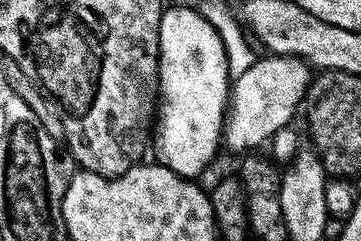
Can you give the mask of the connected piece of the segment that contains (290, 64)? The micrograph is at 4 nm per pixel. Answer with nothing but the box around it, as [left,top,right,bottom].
[224,53,312,152]

